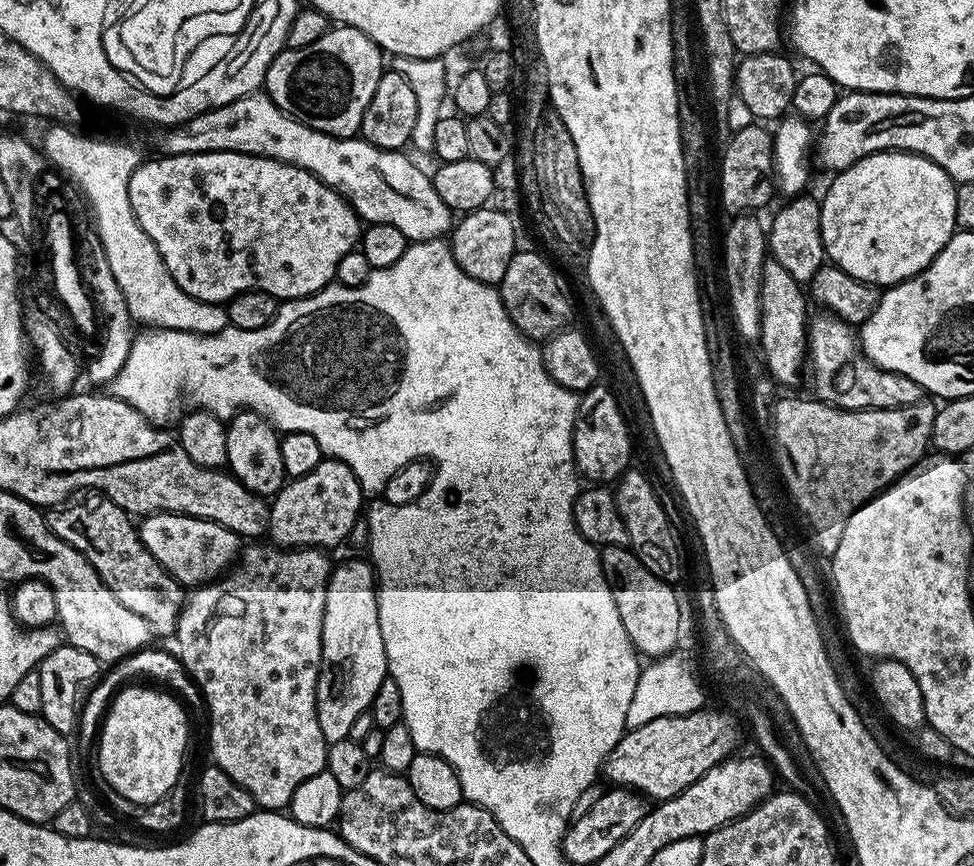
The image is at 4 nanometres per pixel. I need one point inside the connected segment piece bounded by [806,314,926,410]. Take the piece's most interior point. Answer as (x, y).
(843, 376)

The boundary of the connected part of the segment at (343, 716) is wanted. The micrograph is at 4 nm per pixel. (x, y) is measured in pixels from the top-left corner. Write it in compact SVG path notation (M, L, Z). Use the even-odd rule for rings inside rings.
M367 559L337 563L332 569L326 590L326 610L322 618L322 658L315 690L315 710L325 741L332 743L347 739L358 714L371 707L378 687L388 678L387 673L386 646L382 646L382 626L378 626L376 573Z

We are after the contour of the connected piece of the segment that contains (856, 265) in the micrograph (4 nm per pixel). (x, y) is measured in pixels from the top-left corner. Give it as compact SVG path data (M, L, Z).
M875 152L858 162L854 162L854 166L835 173L831 179L832 185L825 190L824 196L822 195L820 200L820 221L822 222L824 255L836 267L846 270L846 274L858 278L864 284L891 286L900 284L904 280L918 275L926 266L930 266L930 262L939 254L942 246L946 246L946 242L950 242L950 238L957 231L956 215L954 214L956 184L948 177L946 170L942 170L933 160L928 160L925 156L916 156L913 152Z

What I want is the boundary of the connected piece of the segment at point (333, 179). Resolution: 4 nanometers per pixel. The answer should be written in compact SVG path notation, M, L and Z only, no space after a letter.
M263 90L246 94L234 102L226 102L226 106L206 110L161 132L164 133L157 138L156 144L161 148L159 151L166 156L199 152L241 152L251 156L269 156L278 162L298 166L317 176L326 186L330 186L338 195L344 197L361 221L368 224L398 226L398 230L402 230L409 242L439 240L445 234L451 233L454 227L454 213L446 206L446 202L442 202L442 198L438 198L438 190L434 190L431 175L427 171L424 173L410 157L403 156L403 151L379 148L363 138L322 134L298 122L293 116L286 115Z

